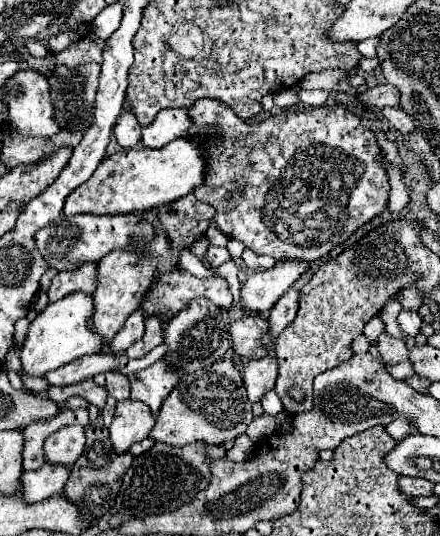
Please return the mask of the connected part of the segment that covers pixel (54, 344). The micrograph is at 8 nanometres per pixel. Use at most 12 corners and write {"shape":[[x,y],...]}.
{"shape":[[91,295],[49,303],[27,329],[21,375],[107,351]]}

